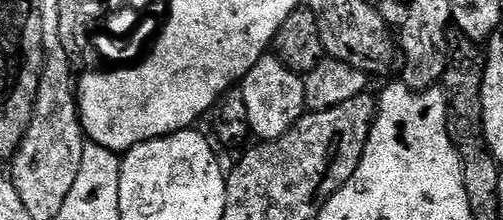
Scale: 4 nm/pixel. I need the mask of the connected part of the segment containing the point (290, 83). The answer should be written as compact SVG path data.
M265 54L244 76L242 87L246 98L248 126L251 135L257 136L257 141L277 140L305 115L303 79L275 55Z

